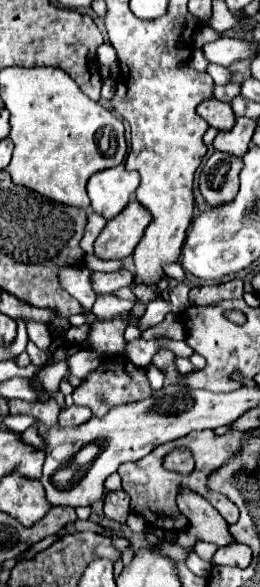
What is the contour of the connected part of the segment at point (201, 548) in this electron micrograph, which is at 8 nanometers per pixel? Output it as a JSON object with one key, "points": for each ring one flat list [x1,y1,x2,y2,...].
{"points":[[198,542,196,546,194,546,194,550,196,550,196,554,202,558,202,560,208,560,208,562,212,562,212,554,218,550,214,544,208,544,208,542]]}

